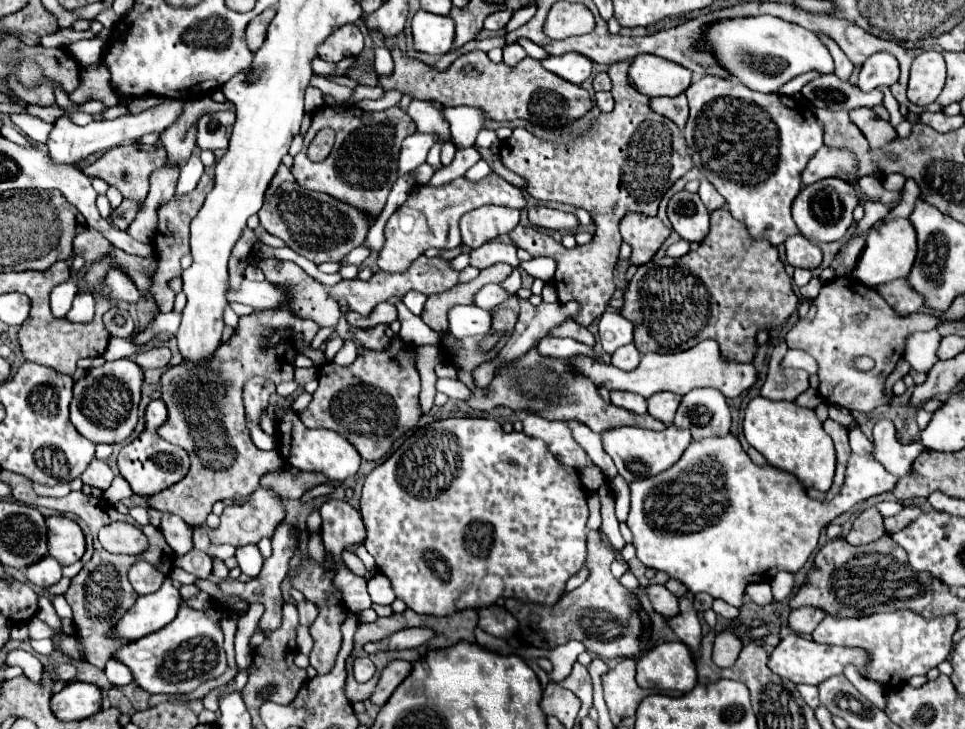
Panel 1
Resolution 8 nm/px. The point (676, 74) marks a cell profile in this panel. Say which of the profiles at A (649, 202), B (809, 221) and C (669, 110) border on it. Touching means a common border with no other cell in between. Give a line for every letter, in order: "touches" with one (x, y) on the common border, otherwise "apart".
A: touches (633, 85)
B: apart
C: touches (667, 96)

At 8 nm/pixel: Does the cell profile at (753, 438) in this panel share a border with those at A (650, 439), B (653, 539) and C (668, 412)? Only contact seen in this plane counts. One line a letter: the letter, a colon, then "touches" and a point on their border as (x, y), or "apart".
A: apart
B: touches (788, 472)
C: apart

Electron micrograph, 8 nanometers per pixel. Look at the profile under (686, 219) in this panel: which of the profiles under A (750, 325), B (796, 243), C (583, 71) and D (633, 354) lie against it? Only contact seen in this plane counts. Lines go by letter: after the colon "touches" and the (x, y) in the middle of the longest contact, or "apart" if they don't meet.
A: touches (708, 228)
B: apart
C: apart
D: apart

